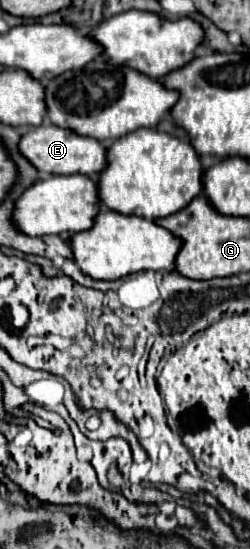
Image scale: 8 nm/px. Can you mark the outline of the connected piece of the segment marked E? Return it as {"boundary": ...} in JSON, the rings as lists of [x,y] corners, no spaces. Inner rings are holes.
{"boundary":[[[45,122],[37,128],[31,128],[21,134],[19,140],[19,152],[39,170],[45,174],[85,174],[85,176],[95,176],[105,168],[105,148],[85,136],[77,136],[71,130],[59,128],[51,122]]]}

